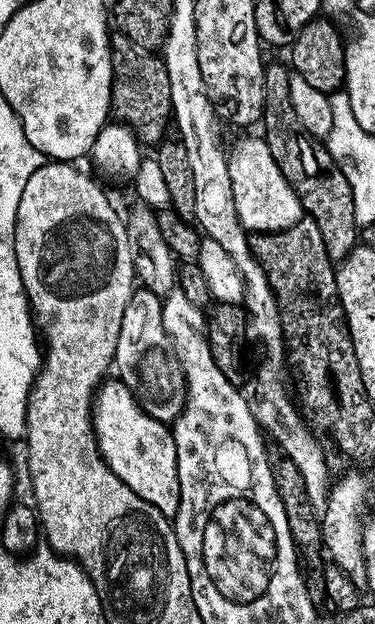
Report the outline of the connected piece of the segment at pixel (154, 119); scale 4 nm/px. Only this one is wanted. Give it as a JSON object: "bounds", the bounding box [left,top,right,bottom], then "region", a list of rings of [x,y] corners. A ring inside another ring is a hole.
{"bounds":[111,36,173,145],"region":[[[125,36],[111,37],[112,41],[112,107],[111,115],[127,124],[141,145],[159,145],[165,139],[168,120],[173,119],[170,98],[170,78],[159,55],[135,47]]]}

